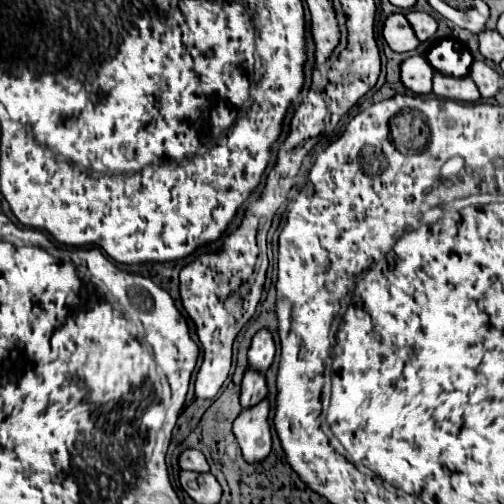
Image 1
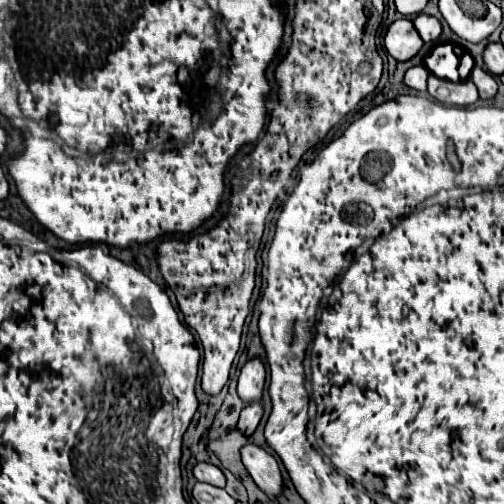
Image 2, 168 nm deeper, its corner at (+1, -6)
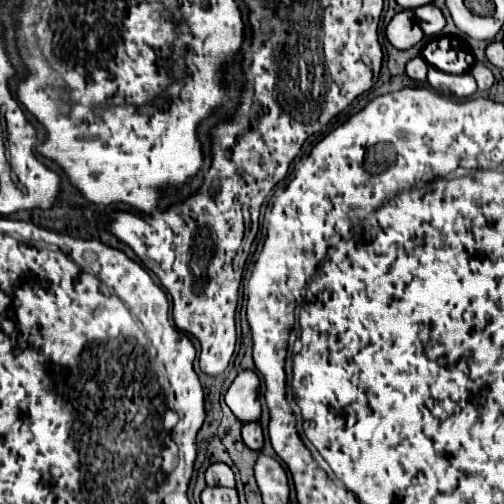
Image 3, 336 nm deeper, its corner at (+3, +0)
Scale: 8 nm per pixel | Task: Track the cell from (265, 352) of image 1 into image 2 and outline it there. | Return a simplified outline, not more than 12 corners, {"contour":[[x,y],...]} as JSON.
{"contour":[[261,357],[243,365],[237,385],[245,403],[259,401],[265,387]]}

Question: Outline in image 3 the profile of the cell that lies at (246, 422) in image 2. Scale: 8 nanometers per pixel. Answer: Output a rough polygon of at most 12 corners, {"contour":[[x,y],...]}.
{"contour":[[259,423],[243,425],[243,441],[253,451],[263,449]]}

